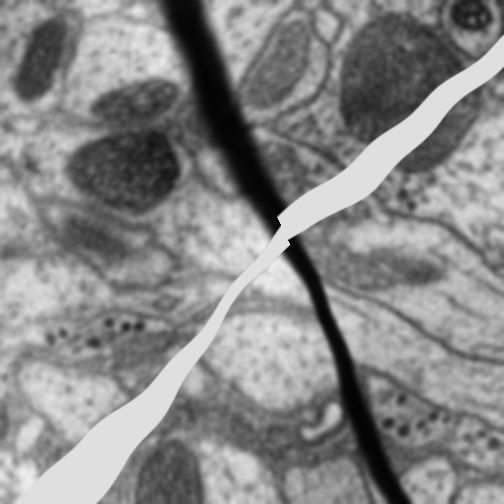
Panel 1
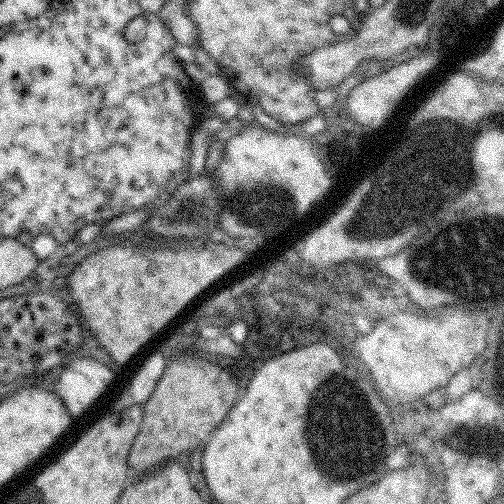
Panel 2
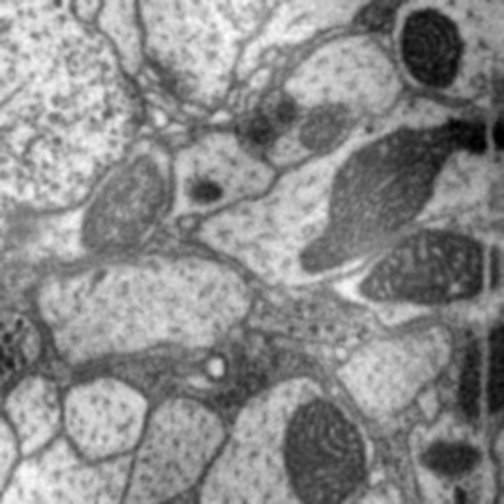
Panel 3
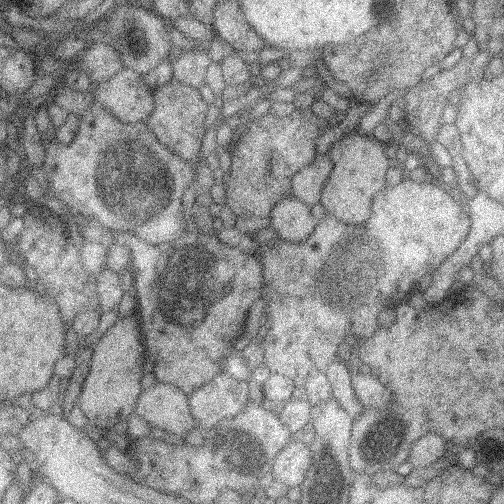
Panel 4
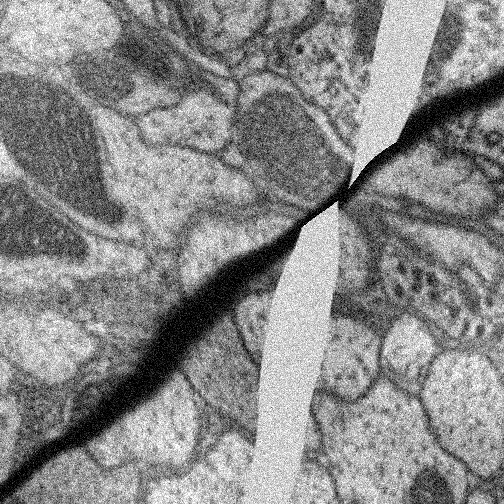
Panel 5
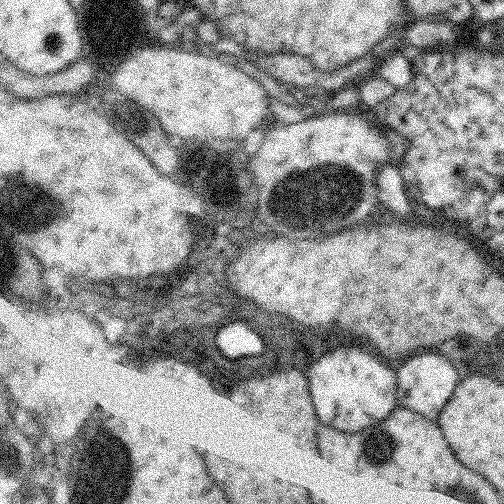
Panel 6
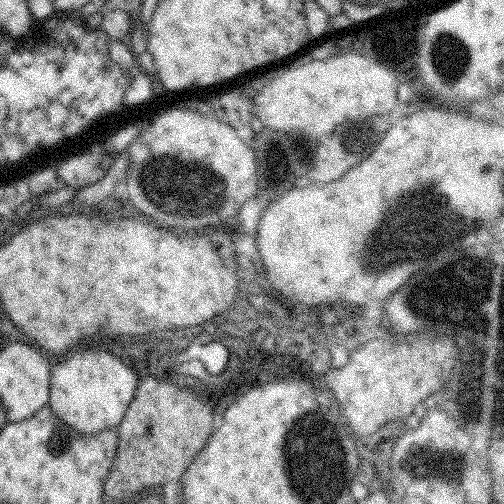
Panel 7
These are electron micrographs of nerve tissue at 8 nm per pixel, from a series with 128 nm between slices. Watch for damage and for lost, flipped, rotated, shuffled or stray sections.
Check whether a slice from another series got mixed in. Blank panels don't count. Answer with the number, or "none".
4

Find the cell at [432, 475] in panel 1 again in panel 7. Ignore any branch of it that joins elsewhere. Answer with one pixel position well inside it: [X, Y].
[23, 377]

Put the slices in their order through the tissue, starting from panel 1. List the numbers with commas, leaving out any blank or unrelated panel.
1, 5, 3, 2, 7, 6

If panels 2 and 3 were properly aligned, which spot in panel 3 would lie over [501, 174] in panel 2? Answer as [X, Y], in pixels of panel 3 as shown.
[466, 184]

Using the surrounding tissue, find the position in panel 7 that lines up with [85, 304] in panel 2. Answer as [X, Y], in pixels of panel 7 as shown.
[28, 299]

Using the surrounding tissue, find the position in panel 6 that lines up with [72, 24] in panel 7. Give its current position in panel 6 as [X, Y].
[453, 13]

